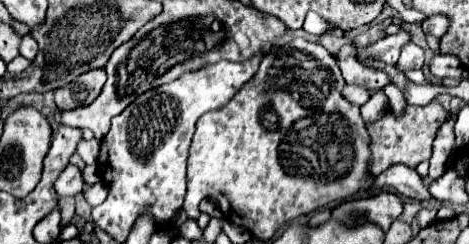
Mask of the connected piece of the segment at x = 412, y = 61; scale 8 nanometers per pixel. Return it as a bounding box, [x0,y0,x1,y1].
[397,42,425,70]

